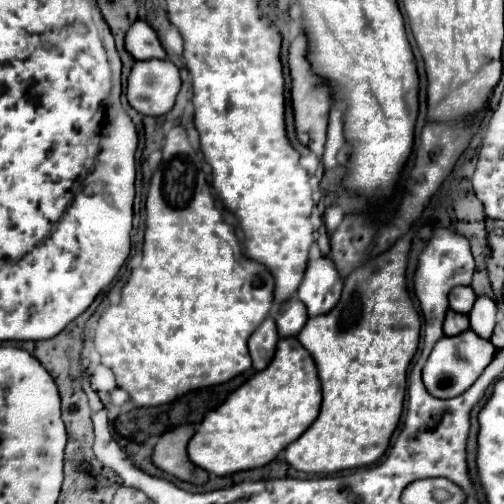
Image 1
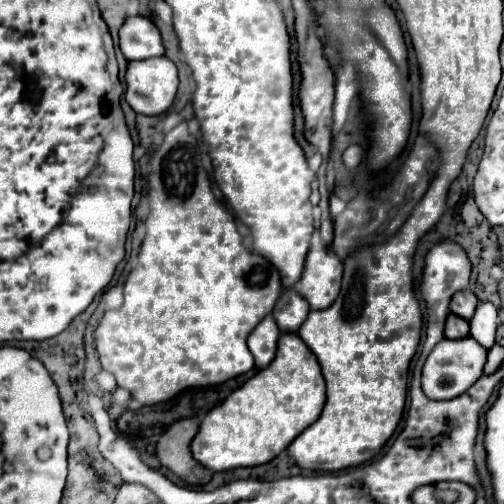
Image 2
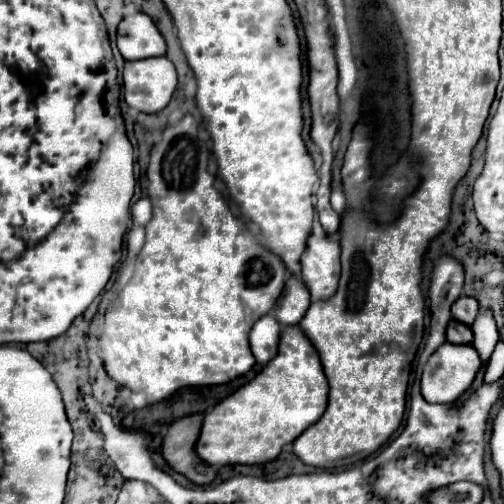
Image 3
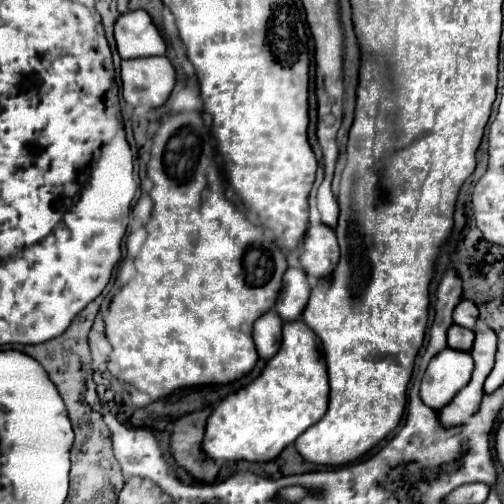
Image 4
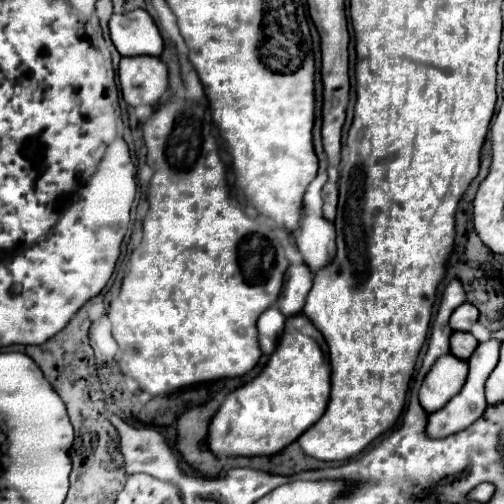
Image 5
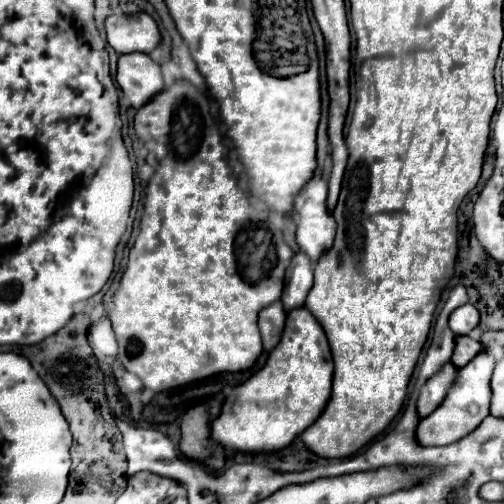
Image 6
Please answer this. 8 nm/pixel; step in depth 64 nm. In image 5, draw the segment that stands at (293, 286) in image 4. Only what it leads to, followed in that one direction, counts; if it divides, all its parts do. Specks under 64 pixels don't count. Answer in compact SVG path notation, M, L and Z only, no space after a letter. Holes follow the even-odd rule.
M302 262L302 264L292 264L286 270L286 278L284 278L284 290L278 298L278 306L280 312L284 316L294 316L304 308L306 296L312 288L312 272L310 268Z

